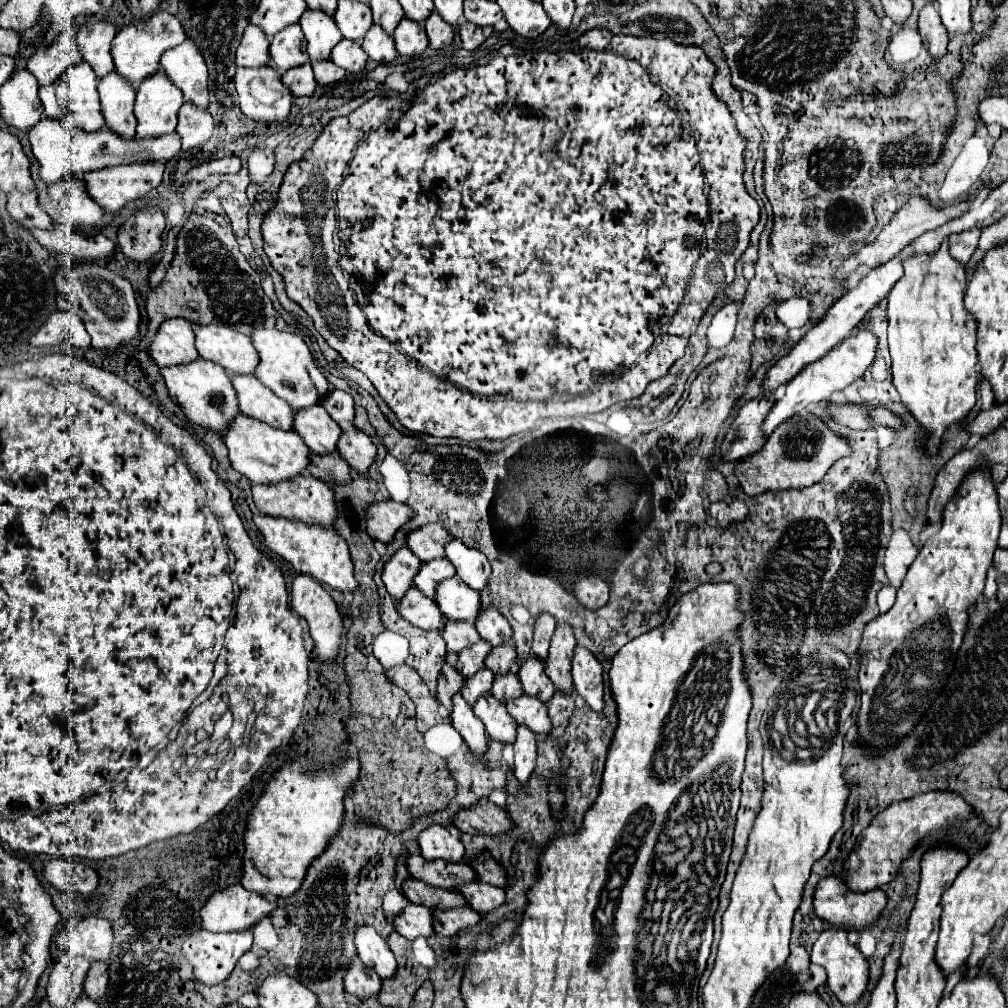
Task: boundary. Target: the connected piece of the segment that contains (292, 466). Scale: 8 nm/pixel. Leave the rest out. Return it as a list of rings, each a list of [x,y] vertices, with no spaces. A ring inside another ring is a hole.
[[[239,414],[237,420],[233,420],[223,440],[229,448],[229,460],[233,468],[253,484],[273,486],[273,484],[279,484],[281,480],[291,480],[303,474],[311,462],[309,460],[311,452],[309,448],[305,448],[305,442],[301,440],[301,436],[297,436],[297,432],[271,428],[269,424],[251,420],[249,416],[243,416],[243,414]]]

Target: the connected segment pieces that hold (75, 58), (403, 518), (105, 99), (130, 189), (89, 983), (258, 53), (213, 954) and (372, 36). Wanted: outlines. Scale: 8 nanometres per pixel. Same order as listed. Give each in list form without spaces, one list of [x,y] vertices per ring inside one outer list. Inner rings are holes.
[[[65,30],[49,48],[39,48],[29,64],[27,70],[37,78],[39,86],[53,84],[69,66],[81,62],[81,52],[77,48],[77,32]]]
[[[395,500],[377,502],[367,510],[367,532],[373,540],[389,544],[411,518],[413,512],[407,504],[399,504]]]
[[[111,72],[105,80],[99,82],[99,98],[105,126],[127,140],[133,138],[137,124],[133,116],[133,88],[129,88],[129,84],[125,84],[117,72]]]
[[[131,164],[131,166],[103,168],[101,172],[89,172],[89,176],[83,176],[83,184],[87,188],[89,198],[97,202],[105,210],[105,214],[119,214],[123,206],[139,198],[145,198],[153,188],[161,184],[163,168],[165,168],[163,164]]]
[[[91,964],[89,976],[85,980],[85,994],[91,1000],[101,1000],[109,988],[109,970],[107,964]]]
[[[249,24],[249,28],[245,28],[243,40],[237,48],[237,66],[243,68],[261,68],[261,66],[269,66],[269,38],[259,30],[253,28]]]
[[[201,930],[201,932],[195,932],[193,936],[189,936],[189,940],[185,940],[183,954],[185,954],[187,962],[193,966],[193,974],[195,974],[195,980],[199,984],[217,986],[217,984],[221,984],[229,978],[229,974],[233,972],[237,960],[245,952],[249,952],[251,944],[253,944],[253,930],[249,930],[249,932],[231,932],[231,934],[213,934],[209,930]]]
[[[375,24],[371,26],[371,30],[367,32],[367,36],[363,40],[363,50],[377,64],[391,64],[397,58],[393,38],[385,36],[385,32],[381,32],[381,28],[377,28]]]

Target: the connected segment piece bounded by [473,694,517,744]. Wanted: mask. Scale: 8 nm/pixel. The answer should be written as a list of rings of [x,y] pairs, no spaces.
[[[483,696],[475,706],[473,706],[475,716],[485,724],[485,732],[491,740],[501,742],[501,744],[513,744],[515,742],[515,732],[517,724],[515,720],[507,714],[505,706],[493,696]]]

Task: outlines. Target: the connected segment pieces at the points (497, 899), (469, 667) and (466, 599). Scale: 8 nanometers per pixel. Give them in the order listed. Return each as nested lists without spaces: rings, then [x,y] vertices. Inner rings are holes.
[[[485,882],[465,884],[465,888],[461,888],[461,894],[469,900],[469,906],[479,914],[489,914],[505,904],[505,890]]]
[[[481,640],[479,644],[465,648],[465,652],[459,652],[459,662],[457,662],[459,674],[465,678],[471,678],[481,668],[485,668],[485,658],[487,658],[489,650],[491,650],[491,644]]]
[[[453,578],[445,580],[441,588],[437,588],[435,596],[437,606],[449,620],[463,620],[463,622],[475,622],[483,604],[481,604],[481,594],[473,588],[469,588],[463,580]]]

